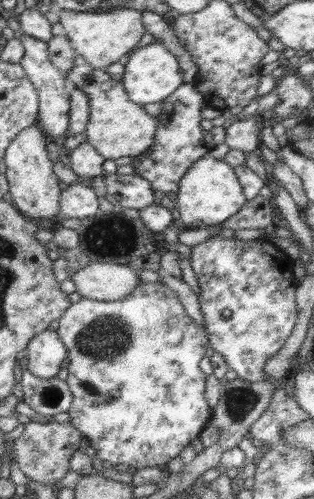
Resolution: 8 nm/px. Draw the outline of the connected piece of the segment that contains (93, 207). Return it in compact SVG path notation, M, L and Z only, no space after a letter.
M81 183L69 185L60 195L61 218L69 220L95 217L101 211L97 198L92 188L85 187Z

